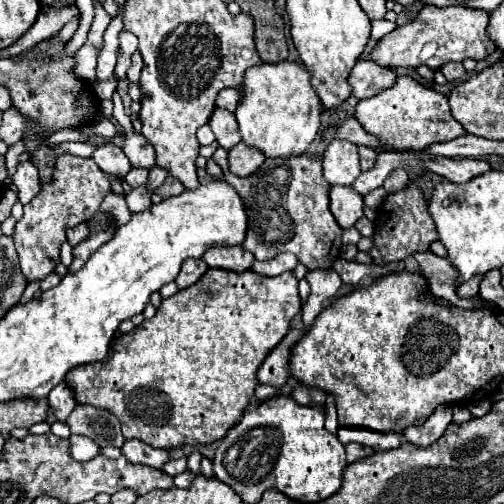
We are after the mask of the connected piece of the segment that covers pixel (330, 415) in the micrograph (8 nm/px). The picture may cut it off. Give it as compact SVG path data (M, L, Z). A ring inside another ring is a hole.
M328 395L328 399L326 399L326 431L330 431L330 433L338 431L336 405L334 405L334 397L332 395Z

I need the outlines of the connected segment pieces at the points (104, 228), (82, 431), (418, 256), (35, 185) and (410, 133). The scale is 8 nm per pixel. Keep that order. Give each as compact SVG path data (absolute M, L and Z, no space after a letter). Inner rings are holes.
M108 193L106 199L104 199L104 203L102 203L102 209L88 221L90 237L86 241L82 241L80 245L74 247L74 261L72 261L72 265L70 265L68 271L78 271L88 261L88 257L102 243L110 241L112 235L114 235L114 231L120 225L124 225L130 217L132 217L132 213L128 211L124 197Z
M76 405L76 409L66 419L66 425L70 427L72 433L90 437L98 447L124 445L124 437L120 433L120 421L104 409L96 409L92 405Z
M428 249L428 251L414 253L414 259L418 261L420 273L426 277L428 289L434 297L442 297L460 309L476 309L482 305L480 297L460 299L456 295L456 285L454 285L456 271L448 261L444 261L444 257L438 257Z
M32 159L18 163L12 179L18 189L18 199L23 205L32 201L34 195L38 195L38 191L40 191L40 169L36 169L36 163Z
M398 77L396 83L370 99L364 99L356 105L354 117L366 129L366 133L374 135L384 149L398 151L420 151L432 143L452 141L466 133L466 129L452 117L450 105L444 95L434 89L428 89L414 81L412 77Z

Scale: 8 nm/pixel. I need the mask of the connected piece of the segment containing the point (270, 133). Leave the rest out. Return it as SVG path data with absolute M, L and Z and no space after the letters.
M262 63L248 69L240 85L242 99L236 109L240 135L246 145L254 145L264 157L302 155L320 129L322 103L310 85L310 73L300 63Z

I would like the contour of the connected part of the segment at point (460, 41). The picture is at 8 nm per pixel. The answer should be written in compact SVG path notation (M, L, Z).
M424 5L418 11L416 19L384 35L376 43L376 47L366 55L366 59L388 69L408 69L408 67L416 69L420 65L428 65L434 71L450 61L464 61L468 57L482 61L494 51L494 45L488 43L486 39L486 25L488 25L488 13L480 9Z

